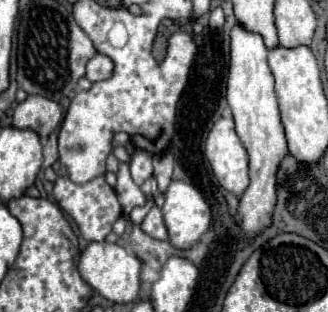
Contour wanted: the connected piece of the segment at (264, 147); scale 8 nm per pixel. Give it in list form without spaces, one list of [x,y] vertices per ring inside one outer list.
[[[240,25],[232,29],[232,53],[226,97],[234,115],[236,133],[250,159],[250,185],[240,197],[238,205],[240,227],[244,227],[248,235],[262,235],[268,227],[272,227],[272,207],[276,207],[276,167],[280,167],[280,159],[288,155],[286,135],[274,95],[274,77],[266,63],[266,53],[268,51],[260,35],[248,33]]]

